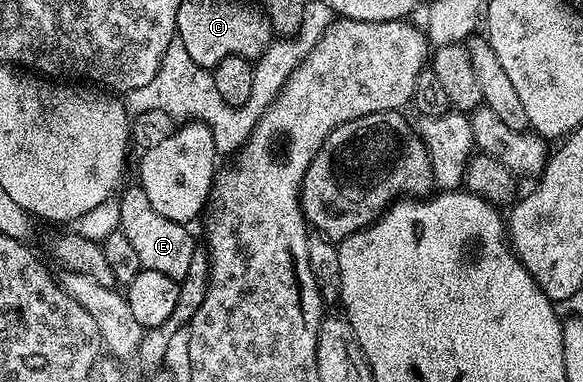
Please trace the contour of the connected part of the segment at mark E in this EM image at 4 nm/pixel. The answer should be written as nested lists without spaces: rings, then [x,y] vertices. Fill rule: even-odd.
[[[139,186],[126,188],[118,196],[120,201],[120,231],[124,232],[126,238],[134,245],[134,251],[138,253],[138,262],[141,268],[158,270],[158,274],[166,274],[166,278],[177,282],[186,278],[186,269],[190,266],[190,258],[194,258],[194,250],[198,246],[197,241],[192,241],[191,234],[187,232],[189,229],[185,225],[166,218],[166,214],[158,214],[158,210],[154,210],[154,205],[150,203],[150,198],[146,198],[146,190],[142,190]]]

